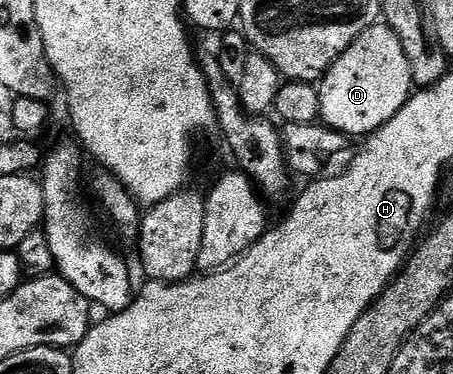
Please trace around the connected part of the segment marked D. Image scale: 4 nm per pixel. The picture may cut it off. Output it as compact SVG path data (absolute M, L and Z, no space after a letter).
M384 25L369 27L357 40L333 62L325 78L320 80L319 90L321 94L320 122L333 133L342 131L345 135L361 135L368 137L378 131L403 105L410 95L414 94L413 78L411 69L407 65L407 53L403 53L403 45L399 45L399 37L391 28Z

